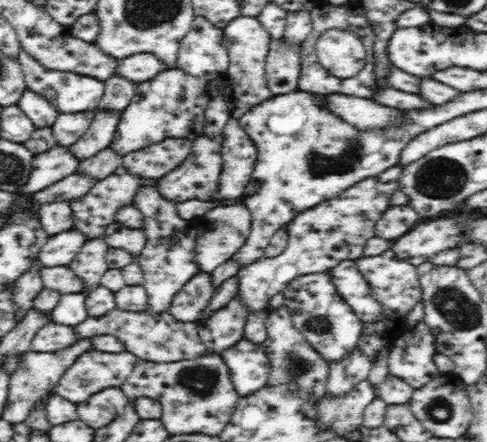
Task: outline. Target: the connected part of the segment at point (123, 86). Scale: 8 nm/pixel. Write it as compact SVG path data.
M114 74L103 81L105 84L104 96L98 102L98 108L94 111L124 111L132 102L136 94L136 82L132 82L127 78L122 78Z

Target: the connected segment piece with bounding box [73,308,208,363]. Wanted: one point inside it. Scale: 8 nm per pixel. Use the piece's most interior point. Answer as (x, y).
(160, 337)

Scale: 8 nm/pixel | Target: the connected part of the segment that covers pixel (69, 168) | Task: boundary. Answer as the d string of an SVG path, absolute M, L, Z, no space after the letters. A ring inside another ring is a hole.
M56 146L35 156L28 183L22 185L21 194L29 196L78 173L80 159L76 159L68 147Z

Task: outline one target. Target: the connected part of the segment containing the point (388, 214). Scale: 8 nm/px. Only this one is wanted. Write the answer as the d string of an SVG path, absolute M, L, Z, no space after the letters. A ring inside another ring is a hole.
M391 205L375 224L376 237L394 242L414 228L418 220L418 213L410 205Z

